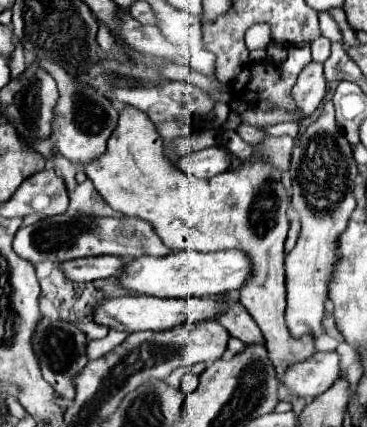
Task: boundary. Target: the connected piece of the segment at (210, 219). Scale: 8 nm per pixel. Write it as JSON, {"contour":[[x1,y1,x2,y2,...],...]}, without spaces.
{"contour":[[124,106,120,110,116,130,108,140,108,150,98,160,84,164,84,172,94,182,94,188,100,192,100,196,112,210,124,216,136,216,150,222,154,232,172,252,182,252,182,250,216,252,216,250,234,248,234,250,242,250,244,254,250,254,250,262,254,262,254,278,250,278,250,282,242,286,240,302,260,326,270,360,274,362,278,376,282,376,286,368,292,366,294,362,302,362,316,352,314,338,310,338,310,334,306,334,306,338,294,338,288,332,284,320,284,310,286,310,284,240,288,232,288,218,286,218,288,192,282,186,282,174,272,164,252,156,246,160,246,164,240,170,228,170,210,180,190,178,184,172,178,172,178,168,168,162,168,158,164,156,164,140,158,136,150,118,146,118,146,114,142,114,142,110,134,106]]}

